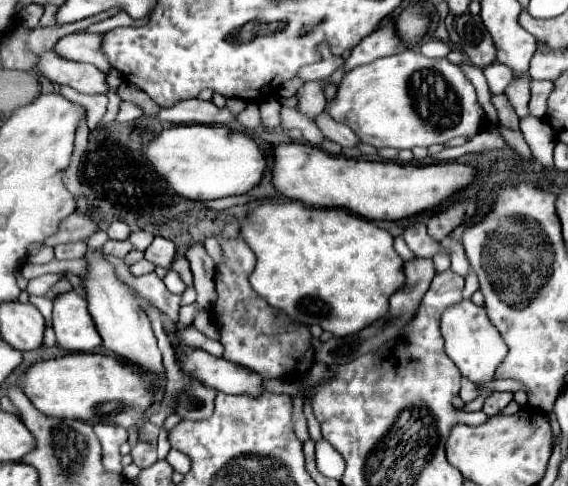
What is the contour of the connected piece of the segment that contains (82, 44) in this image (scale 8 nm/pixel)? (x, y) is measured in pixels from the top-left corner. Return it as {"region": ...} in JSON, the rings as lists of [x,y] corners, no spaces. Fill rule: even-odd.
{"region":[[[72,33],[62,37],[56,43],[56,53],[68,61],[84,61],[96,65],[100,71],[108,73],[110,63],[106,61],[102,53],[102,35],[90,35],[90,33]]]}

